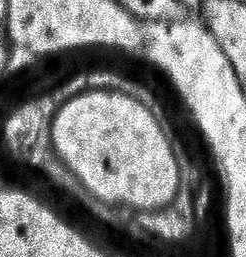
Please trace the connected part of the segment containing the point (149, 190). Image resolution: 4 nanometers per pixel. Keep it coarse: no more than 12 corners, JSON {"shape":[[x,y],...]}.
{"shape":[[104,88],[59,107],[79,186],[159,212],[178,158],[147,102]]}

